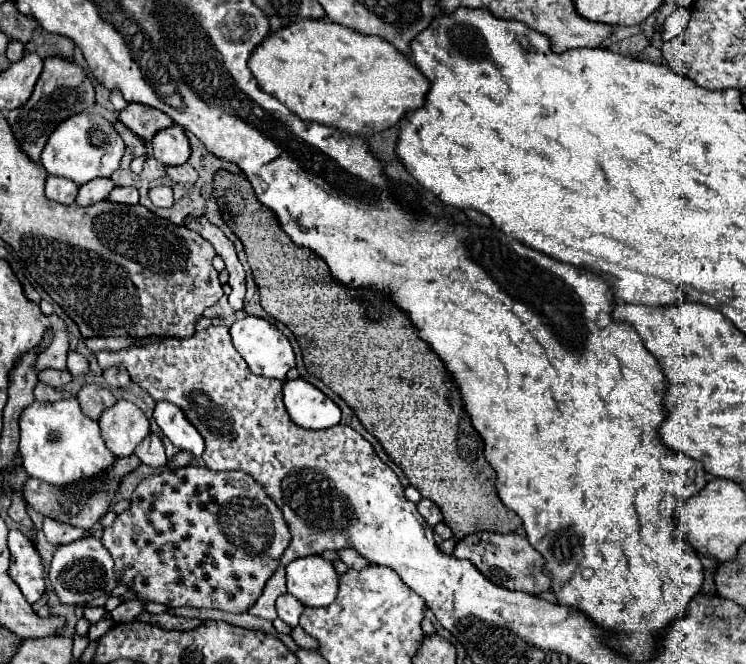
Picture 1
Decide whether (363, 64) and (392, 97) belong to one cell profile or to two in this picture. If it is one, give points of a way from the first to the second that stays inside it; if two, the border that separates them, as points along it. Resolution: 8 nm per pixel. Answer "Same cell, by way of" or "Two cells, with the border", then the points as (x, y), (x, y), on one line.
Same cell, by way of (375, 80)

